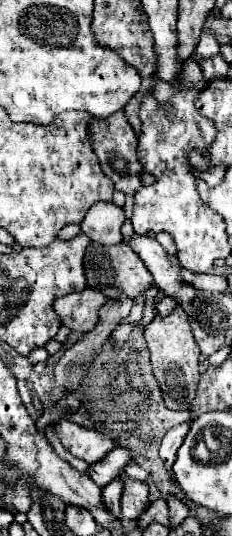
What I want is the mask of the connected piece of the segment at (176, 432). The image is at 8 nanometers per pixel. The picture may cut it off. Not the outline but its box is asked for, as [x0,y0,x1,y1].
[159,423,189,477]

